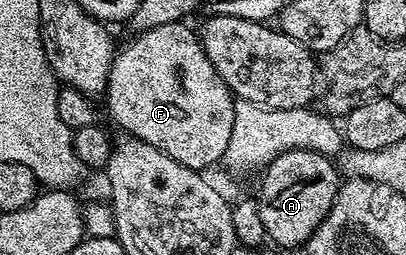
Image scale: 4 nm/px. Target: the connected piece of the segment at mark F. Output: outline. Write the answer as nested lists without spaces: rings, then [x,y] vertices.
[[[187,23],[154,26],[154,30],[133,35],[125,48],[117,51],[108,75],[108,87],[102,100],[108,103],[108,112],[114,123],[129,136],[137,136],[142,142],[162,150],[174,162],[197,170],[208,170],[211,164],[223,161],[228,155],[230,130],[234,130],[236,100],[232,91],[222,82],[218,70],[206,58],[200,37],[187,28]]]

